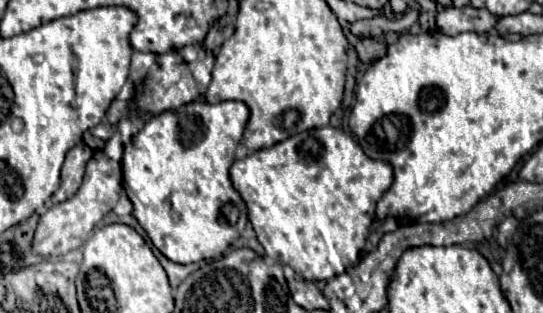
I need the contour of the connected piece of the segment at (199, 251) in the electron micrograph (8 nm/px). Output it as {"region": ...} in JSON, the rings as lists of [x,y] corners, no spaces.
{"region":[[[222,101],[216,105],[190,103],[176,111],[150,117],[124,147],[122,179],[128,199],[134,205],[134,217],[148,233],[152,245],[174,263],[188,265],[202,259],[220,259],[244,231],[248,223],[246,203],[232,187],[228,169],[234,163],[234,151],[242,139],[248,115],[248,107],[242,101]]]}

